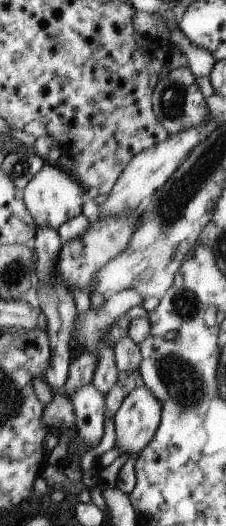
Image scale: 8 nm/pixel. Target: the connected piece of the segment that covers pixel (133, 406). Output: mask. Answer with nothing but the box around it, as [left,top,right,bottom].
[114,387,162,455]

